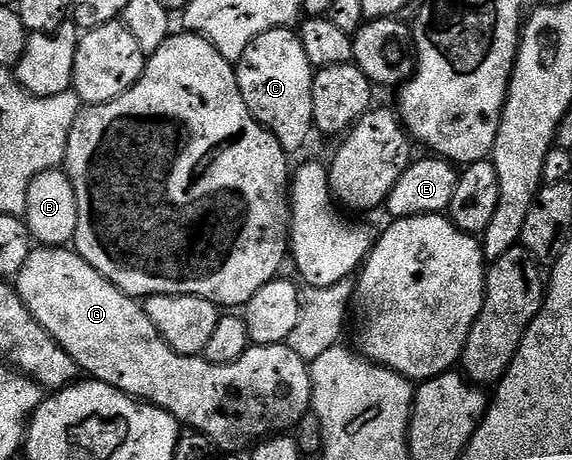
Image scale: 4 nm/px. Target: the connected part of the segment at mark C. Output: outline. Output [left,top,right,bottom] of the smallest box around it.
[235,28,315,152]

